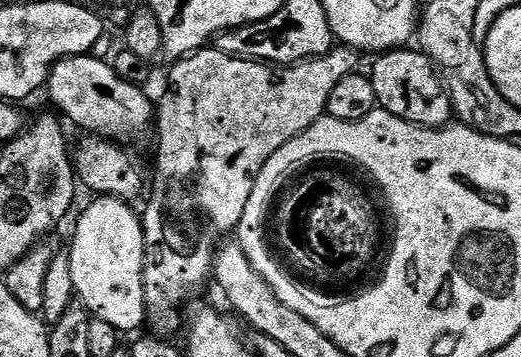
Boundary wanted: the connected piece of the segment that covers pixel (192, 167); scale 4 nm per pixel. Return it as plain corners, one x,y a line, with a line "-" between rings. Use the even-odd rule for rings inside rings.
337,45
335,48
329,52
329,54
323,54
322,56
318,56
317,58
307,58
304,62
295,62
293,66
277,66
273,68
271,65
262,63
262,62
251,62
250,60
246,60
245,58
235,58
234,56
226,56
222,51
217,50
214,46
205,47
202,50
198,50
192,55
187,55
186,57
179,59
173,66
175,66
168,78
168,84
166,86
166,92
161,96
160,102
158,98
158,105
154,110
154,138
156,134
156,138
160,141
160,151
156,154
156,170
160,173
160,178
165,182
168,187
165,188
164,194
160,194
157,198
152,198
148,202
148,207
145,210
142,210
142,221
144,223
144,305
146,307
146,322
150,327
152,325
151,333
156,336
172,336
168,334
172,334
176,330
176,325
180,322
180,309
183,308
184,305
187,304
188,301
191,300
195,294
200,294
204,290
204,285
207,282
210,282
210,279
214,274
214,263
216,260
216,251
218,249
218,243
225,237
223,236
227,230
237,229
240,226
240,221
242,220
242,214
246,212
246,203
250,200
250,192
254,192
254,184
258,180
258,176
260,174
265,173
268,161
271,159
275,159
277,157
278,148
282,148
282,144
286,144
290,140
294,140
294,136
298,136
302,132
306,132
306,128
310,128
313,124
318,121
318,119
325,117
328,101
330,100
330,92
334,92
334,88
338,85
338,80
346,80
346,76
350,76
351,74
357,73
358,67
356,66
360,62
361,55
357,53
355,50
349,50
347,46

